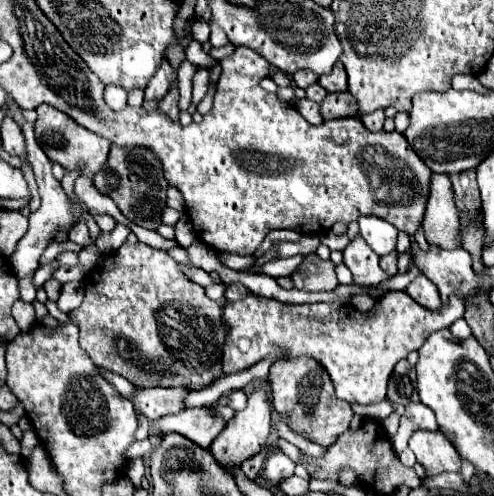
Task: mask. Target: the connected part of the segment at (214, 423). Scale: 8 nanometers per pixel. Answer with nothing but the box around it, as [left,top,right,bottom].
[154,407,226,449]

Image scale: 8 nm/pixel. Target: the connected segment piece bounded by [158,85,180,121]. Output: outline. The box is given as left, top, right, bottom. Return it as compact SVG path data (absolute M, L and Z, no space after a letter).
M174 85L170 89L170 93L162 101L158 101L158 109L168 113L168 117L172 117L172 121L178 121L178 117L180 117L180 109L178 109L178 85Z

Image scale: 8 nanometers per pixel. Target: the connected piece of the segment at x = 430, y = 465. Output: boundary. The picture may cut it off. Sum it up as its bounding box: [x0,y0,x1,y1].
[410,431,460,479]

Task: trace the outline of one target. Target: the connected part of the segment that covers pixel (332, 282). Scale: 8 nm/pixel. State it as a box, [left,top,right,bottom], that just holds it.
[290,253,338,291]

